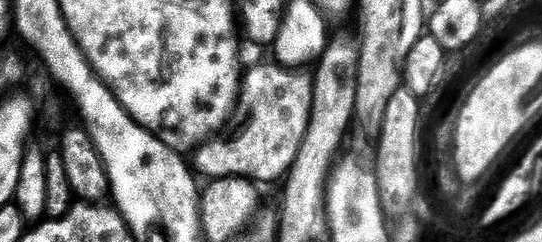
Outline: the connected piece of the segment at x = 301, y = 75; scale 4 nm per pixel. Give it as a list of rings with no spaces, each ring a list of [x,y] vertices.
[[[271,64],[256,65],[243,74],[234,110],[236,133],[229,137],[213,136],[197,148],[200,150],[194,169],[201,178],[247,177],[257,182],[272,181],[275,177],[283,178],[296,162],[312,119],[314,77],[300,67]]]

